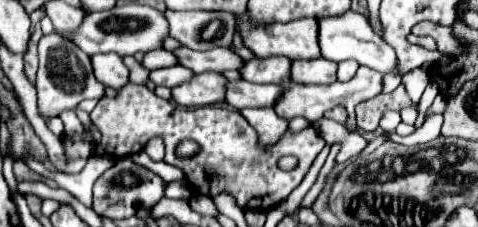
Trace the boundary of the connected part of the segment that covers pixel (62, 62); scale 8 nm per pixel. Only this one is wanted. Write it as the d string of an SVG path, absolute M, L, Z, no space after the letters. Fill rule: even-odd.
M48 34L38 44L40 54L40 68L36 76L36 88L38 88L38 108L44 118L58 116L62 110L74 110L84 98L96 98L100 100L104 96L104 86L94 78L90 56L82 54L72 42L66 42L66 38L58 38L58 34Z

